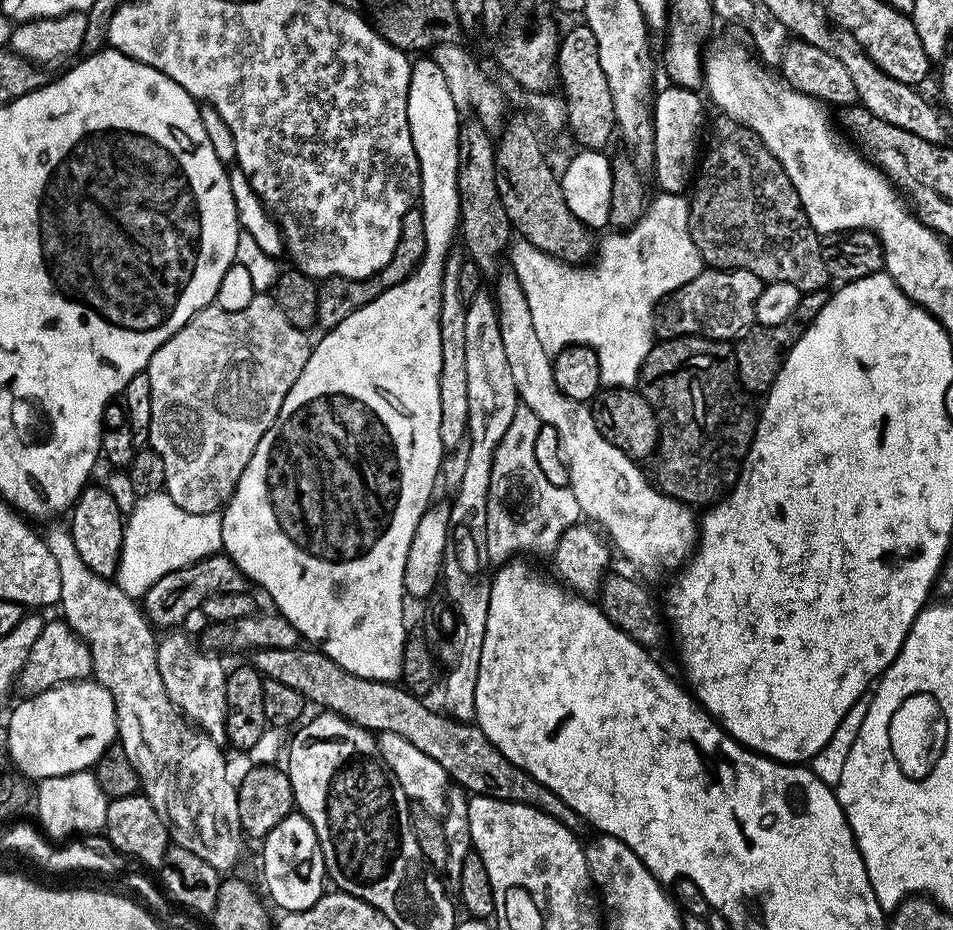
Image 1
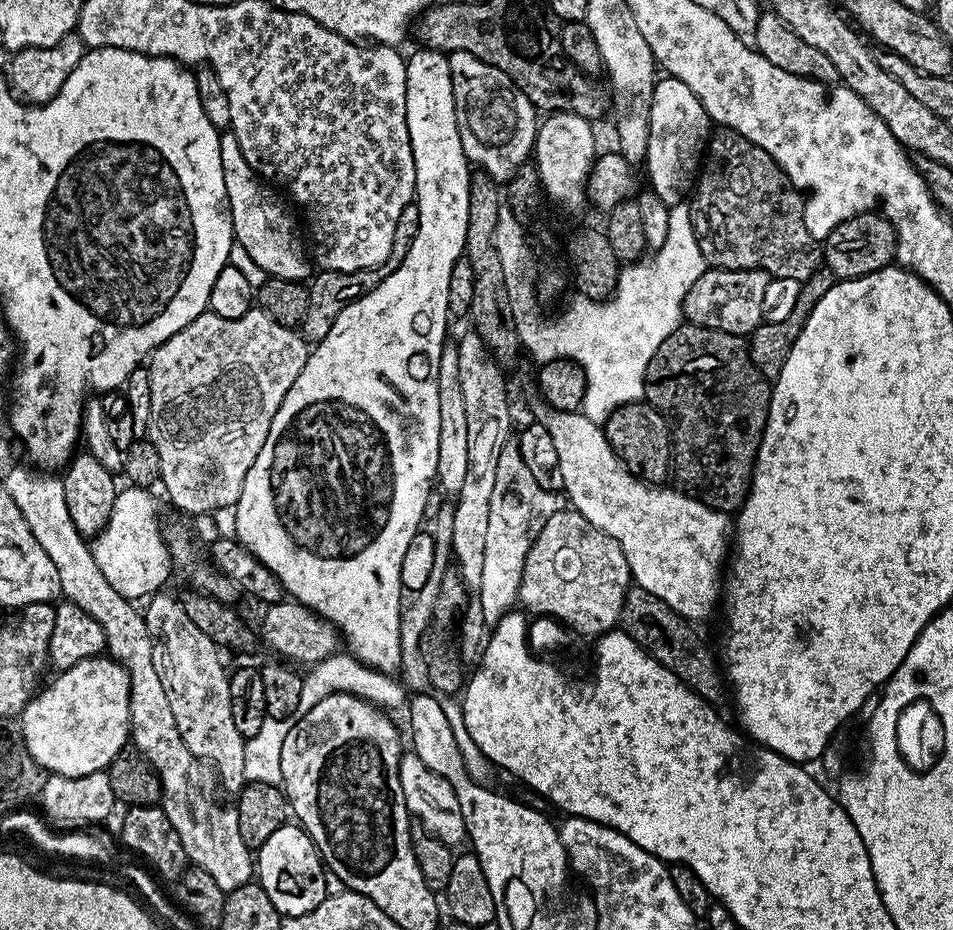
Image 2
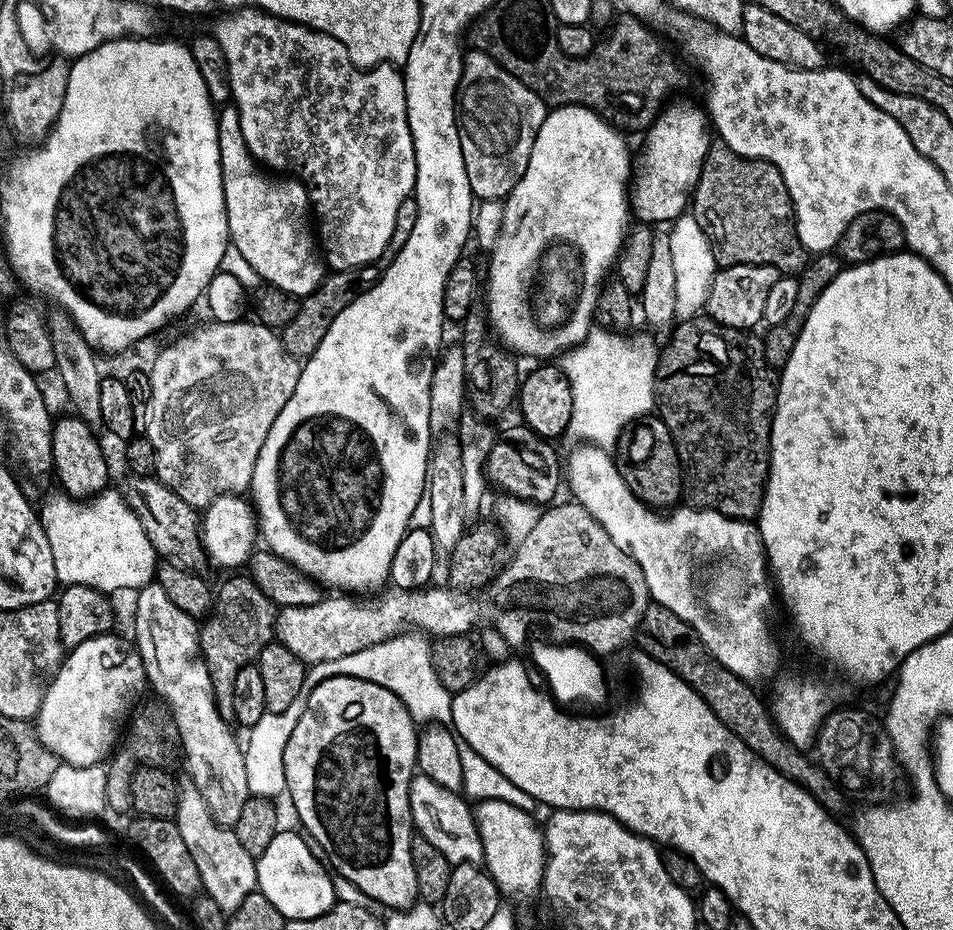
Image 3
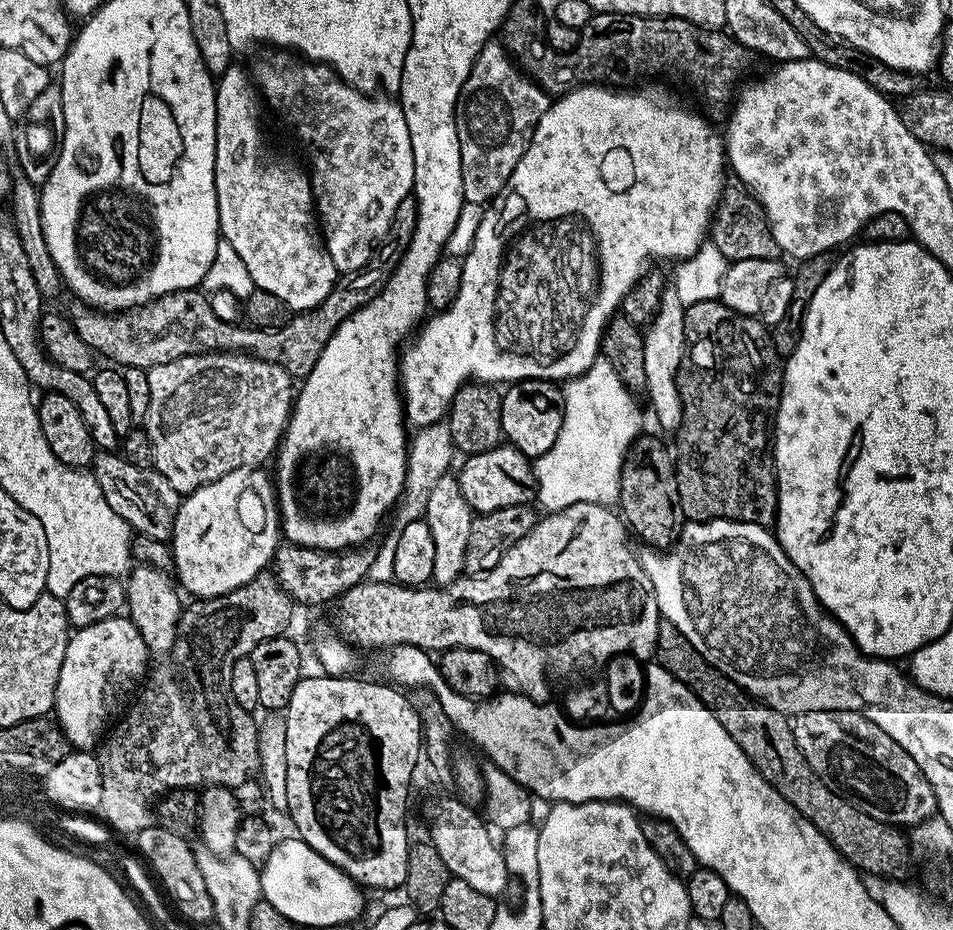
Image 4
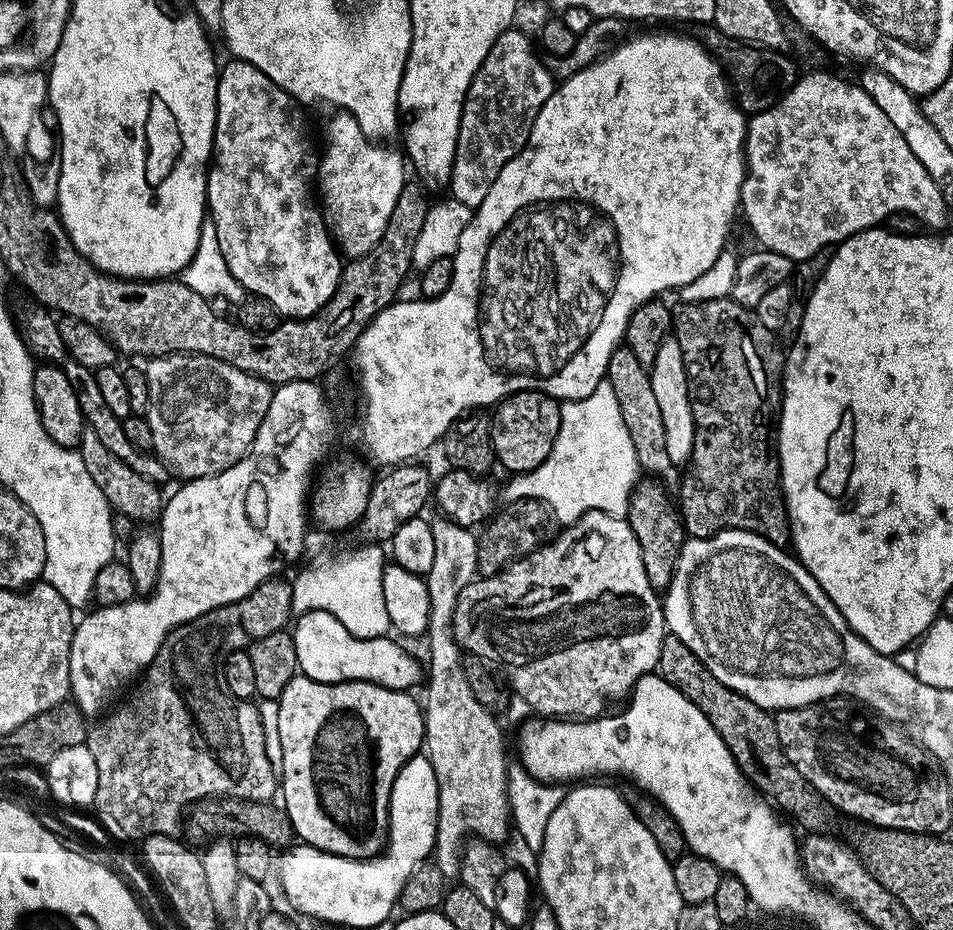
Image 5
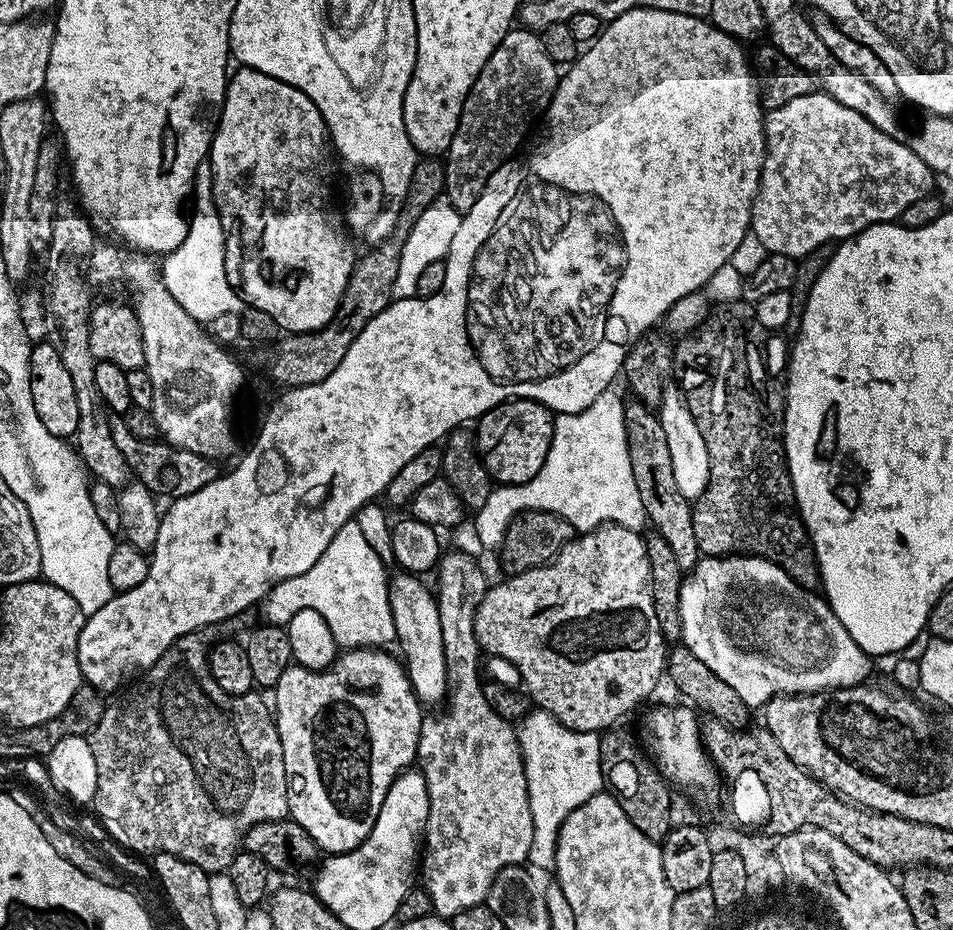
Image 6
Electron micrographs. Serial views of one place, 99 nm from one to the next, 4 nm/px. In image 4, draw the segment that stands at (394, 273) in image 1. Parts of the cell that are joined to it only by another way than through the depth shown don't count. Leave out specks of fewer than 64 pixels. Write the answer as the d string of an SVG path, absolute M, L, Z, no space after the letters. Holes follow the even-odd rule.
M409 194L402 198L402 202L398 202L398 210L394 210L386 242L379 245L375 263L351 273L349 280L352 281L349 284L344 281L347 279L337 279L335 288L330 290L330 294L326 294L326 298L322 298L322 302L318 302L318 306L292 314L289 321L276 331L261 331L253 326L240 328L235 323L224 322L214 314L209 297L200 290L171 292L143 304L141 308L111 314L91 308L83 300L73 299L66 316L71 327L93 353L100 355L101 352L108 359L105 361L124 370L147 370L166 362L174 362L178 358L202 356L210 352L242 352L282 366L282 370L286 370L293 378L303 378L310 374L310 370L314 370L314 362L318 362L322 350L326 350L326 342L330 342L334 330L338 330L338 326L342 326L342 322L346 322L352 312L357 312L365 304L365 297L375 293L383 285L390 266L395 265L410 246L417 222L416 197Z

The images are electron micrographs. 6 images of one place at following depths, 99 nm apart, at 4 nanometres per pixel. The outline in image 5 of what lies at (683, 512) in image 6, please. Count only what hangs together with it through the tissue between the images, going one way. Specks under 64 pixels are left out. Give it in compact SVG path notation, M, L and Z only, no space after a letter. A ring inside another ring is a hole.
M621 346L610 356L606 383L614 389L618 410L622 410L622 422L626 422L636 461L640 463L640 472L659 480L665 486L672 486L678 480L678 465L670 462L670 454L666 451L666 429L648 373L646 365L634 358L634 350Z

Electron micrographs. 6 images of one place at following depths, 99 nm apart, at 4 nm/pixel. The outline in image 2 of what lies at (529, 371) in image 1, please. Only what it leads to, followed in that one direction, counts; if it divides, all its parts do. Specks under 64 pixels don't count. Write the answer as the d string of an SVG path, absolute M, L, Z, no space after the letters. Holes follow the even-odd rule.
M536 398L532 412L538 423L550 430L550 438L554 438L554 446L558 449L558 466L562 466L563 491L568 492L572 499L571 507L580 512L582 518L598 526L598 530L610 534L618 546L622 546L622 554L626 554L635 587L650 590L654 598L662 598L666 606L689 622L706 619L712 612L712 603L715 600L717 603L722 592L720 567L723 564L725 567L730 552L729 517L695 500L683 490L653 486L628 472L604 437L603 427L586 418L583 411L560 412L557 408L549 408L543 399Z

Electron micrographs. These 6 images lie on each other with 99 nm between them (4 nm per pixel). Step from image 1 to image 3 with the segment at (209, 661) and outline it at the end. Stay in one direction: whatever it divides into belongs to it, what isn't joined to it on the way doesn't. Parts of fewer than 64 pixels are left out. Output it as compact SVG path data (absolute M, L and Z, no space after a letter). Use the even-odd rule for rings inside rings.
M155 582L145 585L137 591L134 606L134 643L144 664L145 679L153 686L157 694L167 702L176 724L176 730L182 744L188 768L187 776L206 804L207 812L218 825L235 827L242 809L251 792L246 779L246 764L243 747L234 738L227 722L217 708L213 694L210 674L200 648L199 623L170 601L164 589Z

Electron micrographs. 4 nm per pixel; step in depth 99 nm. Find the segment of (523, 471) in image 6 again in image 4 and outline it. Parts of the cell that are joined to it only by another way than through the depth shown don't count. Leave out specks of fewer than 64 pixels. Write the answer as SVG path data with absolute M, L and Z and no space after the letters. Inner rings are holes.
M518 380L503 389L502 432L503 439L522 455L535 458L546 454L558 438L564 421L564 390L555 380Z

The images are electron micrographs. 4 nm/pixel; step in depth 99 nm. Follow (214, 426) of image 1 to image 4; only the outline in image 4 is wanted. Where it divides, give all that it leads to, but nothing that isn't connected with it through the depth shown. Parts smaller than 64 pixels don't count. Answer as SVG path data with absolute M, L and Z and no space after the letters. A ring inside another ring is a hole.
M210 352L202 356L187 356L178 358L174 362L166 362L162 366L147 369L147 373L150 386L150 406L148 407L146 431L152 443L154 467L156 471L164 475L166 482L170 482L170 486L174 486L176 492L187 494L222 478L228 472L263 465L265 463L263 460L268 455L269 459L277 451L280 437L284 435L284 429L288 427L288 417L294 403L294 380L286 370L282 370L282 366L259 360L256 356L242 352Z

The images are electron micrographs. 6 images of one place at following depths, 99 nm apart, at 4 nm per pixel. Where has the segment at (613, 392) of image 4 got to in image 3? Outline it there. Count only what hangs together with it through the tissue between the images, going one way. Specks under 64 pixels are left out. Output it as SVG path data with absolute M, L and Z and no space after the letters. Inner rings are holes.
M599 326L593 327L588 337L575 348L569 348L559 357L558 367L566 374L572 387L574 410L570 425L570 436L576 442L595 444L598 448L612 450L624 429L653 411L656 403L656 362L657 353L652 353L652 348L642 341L636 340L633 344L626 341L615 332Z

